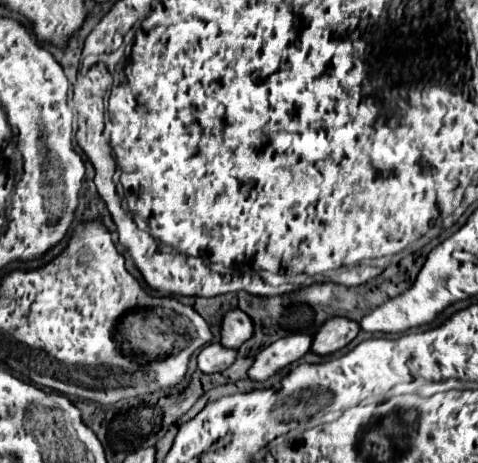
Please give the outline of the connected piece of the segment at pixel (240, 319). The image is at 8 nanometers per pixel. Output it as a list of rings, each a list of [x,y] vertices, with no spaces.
[[[234,309],[226,313],[222,321],[222,345],[224,347],[240,347],[254,335],[254,323],[250,321],[248,313],[242,309]]]

